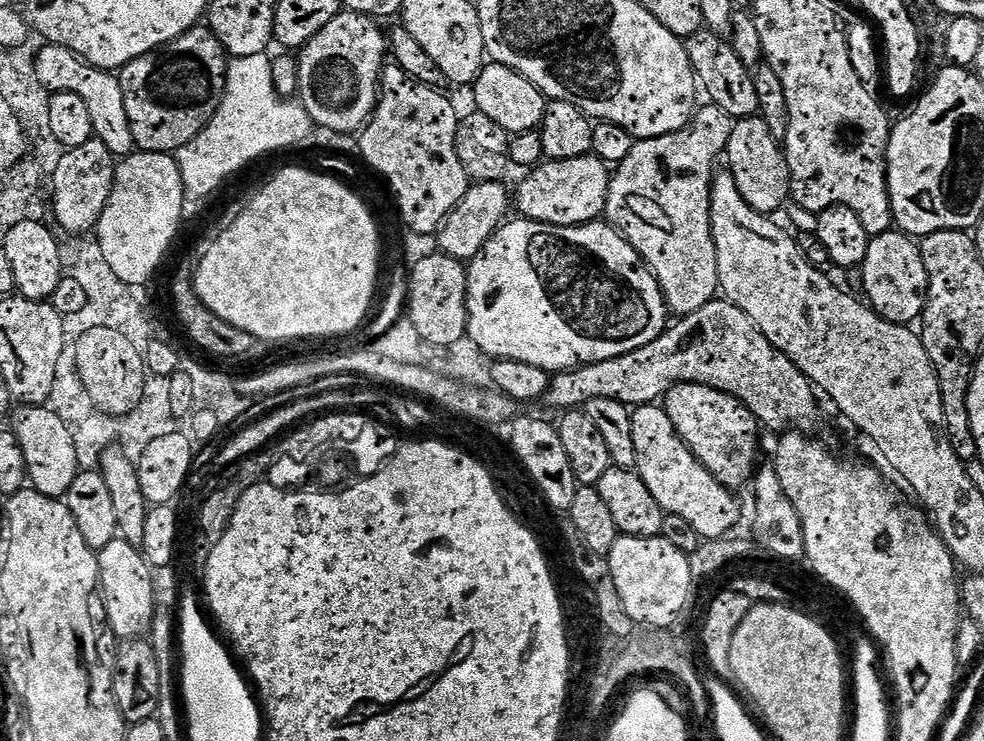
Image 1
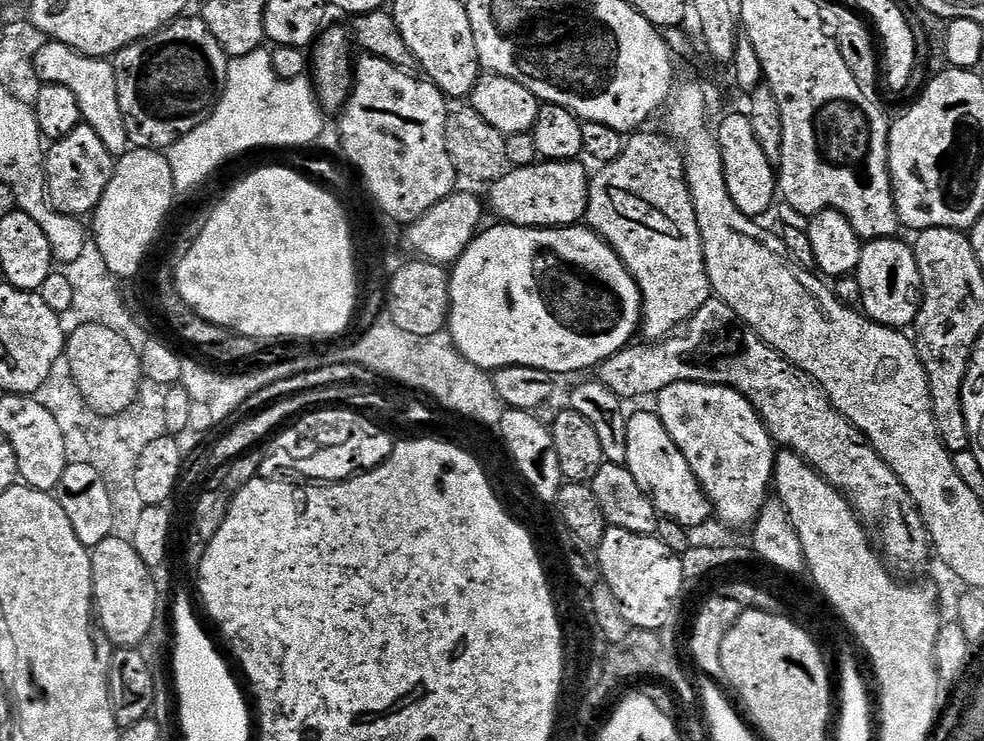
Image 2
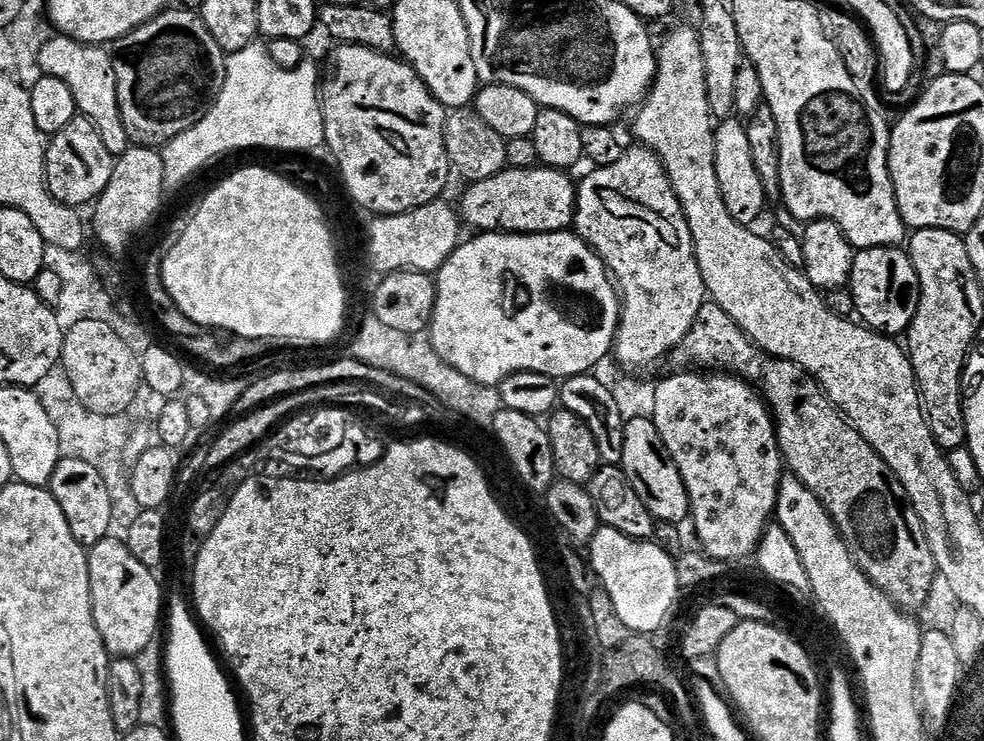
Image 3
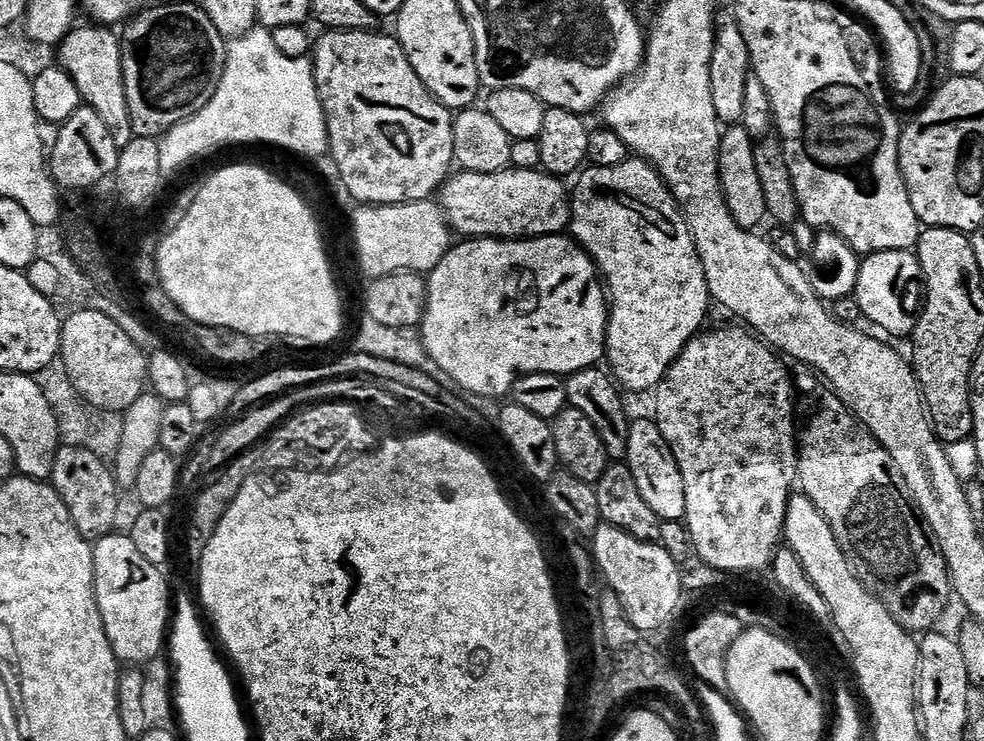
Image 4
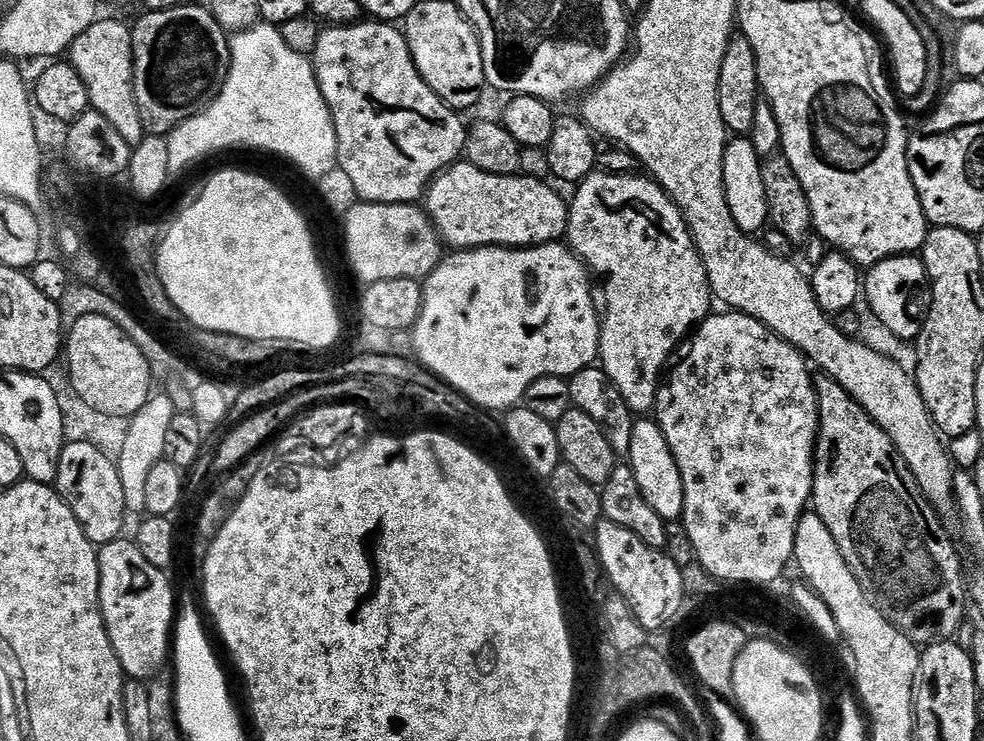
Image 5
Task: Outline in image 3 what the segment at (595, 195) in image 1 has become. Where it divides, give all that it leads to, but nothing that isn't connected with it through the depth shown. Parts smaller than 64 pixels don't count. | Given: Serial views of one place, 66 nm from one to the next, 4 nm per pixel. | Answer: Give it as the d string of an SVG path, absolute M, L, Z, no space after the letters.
M547 166L535 168L505 168L497 174L500 180L500 231L501 232L563 232L573 227L576 219L578 184L567 171Z

